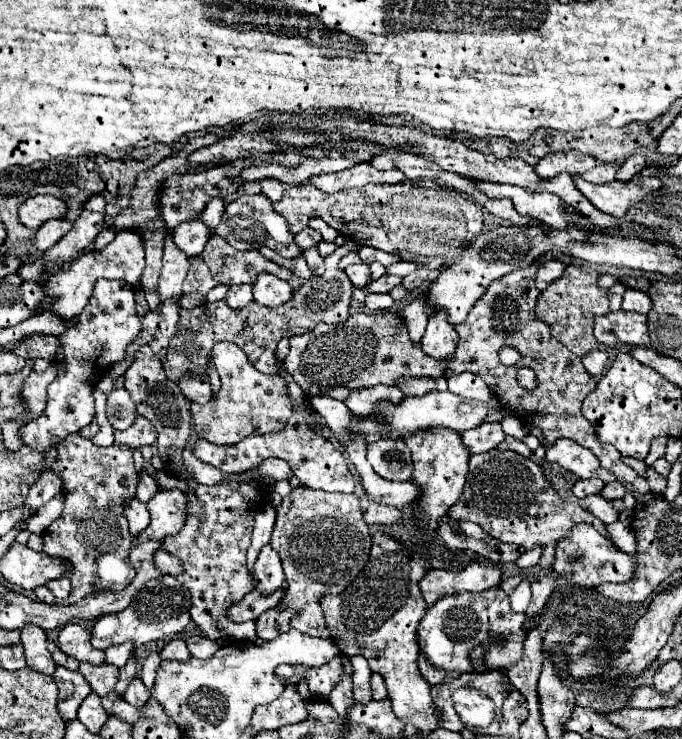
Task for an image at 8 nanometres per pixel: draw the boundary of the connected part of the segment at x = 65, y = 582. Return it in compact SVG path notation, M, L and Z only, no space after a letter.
M66 576L56 578L56 580L50 580L46 586L48 586L48 590L50 590L58 600L68 598L68 594L70 594L70 580L68 580Z

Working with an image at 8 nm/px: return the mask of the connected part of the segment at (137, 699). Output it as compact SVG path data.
M134 678L134 682L130 682L130 686L128 686L128 690L126 690L126 694L124 694L122 698L124 698L128 704L144 706L146 700L150 698L150 692L148 692L148 688L142 684L140 678Z

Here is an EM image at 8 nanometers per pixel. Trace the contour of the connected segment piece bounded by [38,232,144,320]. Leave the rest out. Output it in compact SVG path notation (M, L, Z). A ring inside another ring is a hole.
M116 232L114 242L110 242L104 250L100 250L100 252L90 250L48 278L48 282L44 284L44 294L54 298L54 302L40 304L38 312L52 312L60 320L74 320L82 312L82 308L86 306L86 300L90 300L90 292L94 290L94 282L98 278L124 280L124 282L132 284L134 288L138 288L142 268L144 268L142 238L136 232Z

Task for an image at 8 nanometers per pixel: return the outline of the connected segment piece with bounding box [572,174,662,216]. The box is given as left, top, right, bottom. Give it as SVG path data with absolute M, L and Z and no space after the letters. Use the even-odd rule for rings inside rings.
M572 174L574 186L600 210L612 216L624 216L630 204L640 202L644 196L648 196L650 192L660 188L660 180L658 178L642 178L636 176L634 180L630 180L630 184L622 184L618 180L608 182L608 184L590 184L586 182L580 174Z

